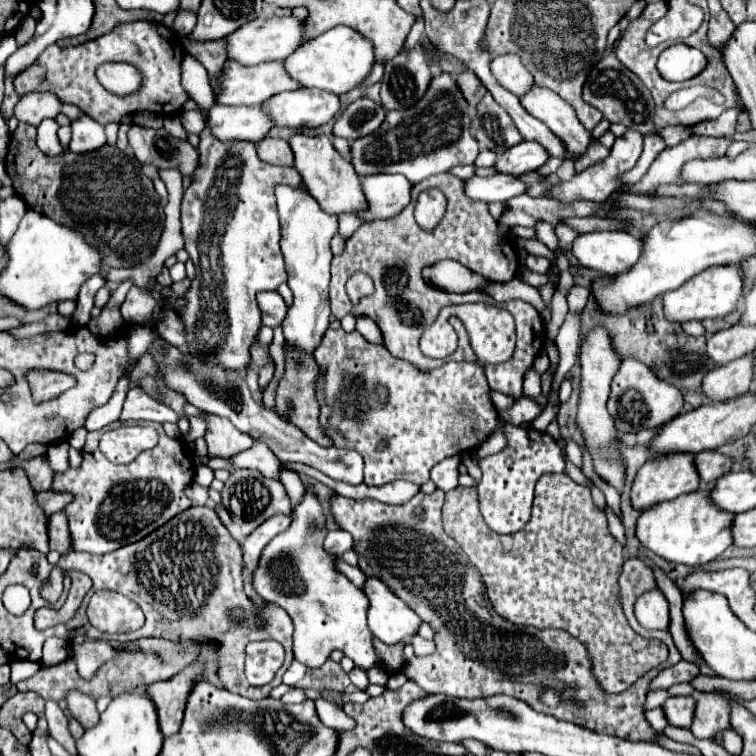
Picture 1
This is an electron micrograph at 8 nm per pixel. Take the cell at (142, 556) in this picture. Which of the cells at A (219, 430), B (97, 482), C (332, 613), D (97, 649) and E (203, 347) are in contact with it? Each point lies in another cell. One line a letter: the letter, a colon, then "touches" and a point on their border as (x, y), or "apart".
A: apart
B: touches (134, 541)
C: touches (285, 611)
D: touches (108, 641)
E: apart

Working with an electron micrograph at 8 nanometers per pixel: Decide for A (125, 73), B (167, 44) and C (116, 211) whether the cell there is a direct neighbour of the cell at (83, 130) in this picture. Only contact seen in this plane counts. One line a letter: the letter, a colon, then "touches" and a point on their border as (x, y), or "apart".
A: apart
B: touches (94, 119)
C: touches (85, 152)

